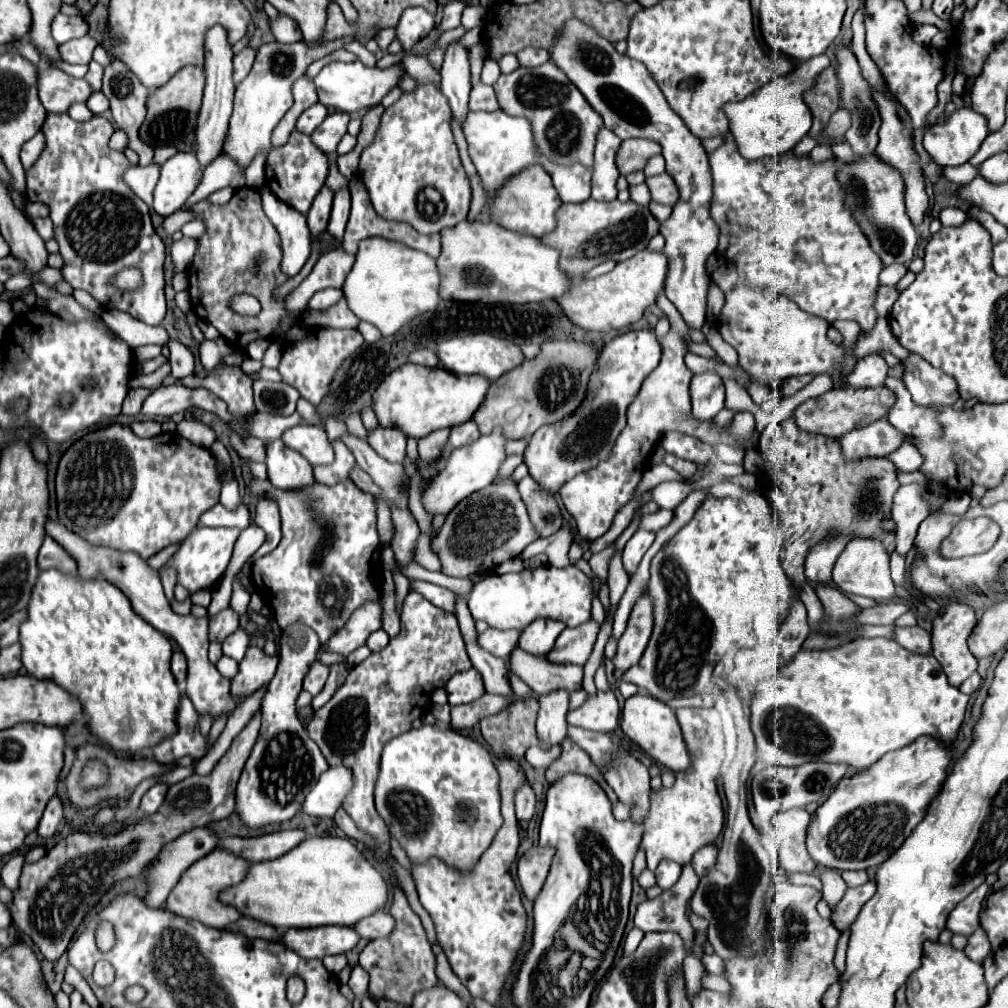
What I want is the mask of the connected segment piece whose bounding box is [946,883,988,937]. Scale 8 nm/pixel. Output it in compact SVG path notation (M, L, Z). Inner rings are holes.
M980 885L978 889L974 889L964 901L960 901L960 905L956 905L956 909L950 913L948 917L948 929L952 933L960 933L960 935L972 935L978 925L980 925L980 903L984 899L984 895L988 893L988 885Z

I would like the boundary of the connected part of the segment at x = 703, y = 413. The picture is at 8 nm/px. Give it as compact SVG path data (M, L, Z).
M716 373L694 375L690 395L692 395L692 415L700 421L712 419L720 409L724 409L726 389L722 379L716 377Z

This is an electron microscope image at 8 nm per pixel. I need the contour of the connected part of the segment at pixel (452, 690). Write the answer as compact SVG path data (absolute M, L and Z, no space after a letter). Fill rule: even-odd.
M472 667L468 671L456 673L448 685L446 685L448 701L450 705L462 705L462 703L472 703L484 695L484 683L480 673Z

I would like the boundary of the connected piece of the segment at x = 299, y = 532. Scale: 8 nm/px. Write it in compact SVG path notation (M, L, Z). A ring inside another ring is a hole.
M350 479L338 485L324 487L314 483L300 491L278 491L270 481L252 481L252 493L272 497L278 501L282 513L282 541L264 557L252 563L252 587L262 601L274 611L274 619L280 629L292 623L308 625L316 631L320 647L350 619L350 615L368 599L376 599L382 587L382 563L380 563L380 539L376 531L376 507L374 497L358 489Z

